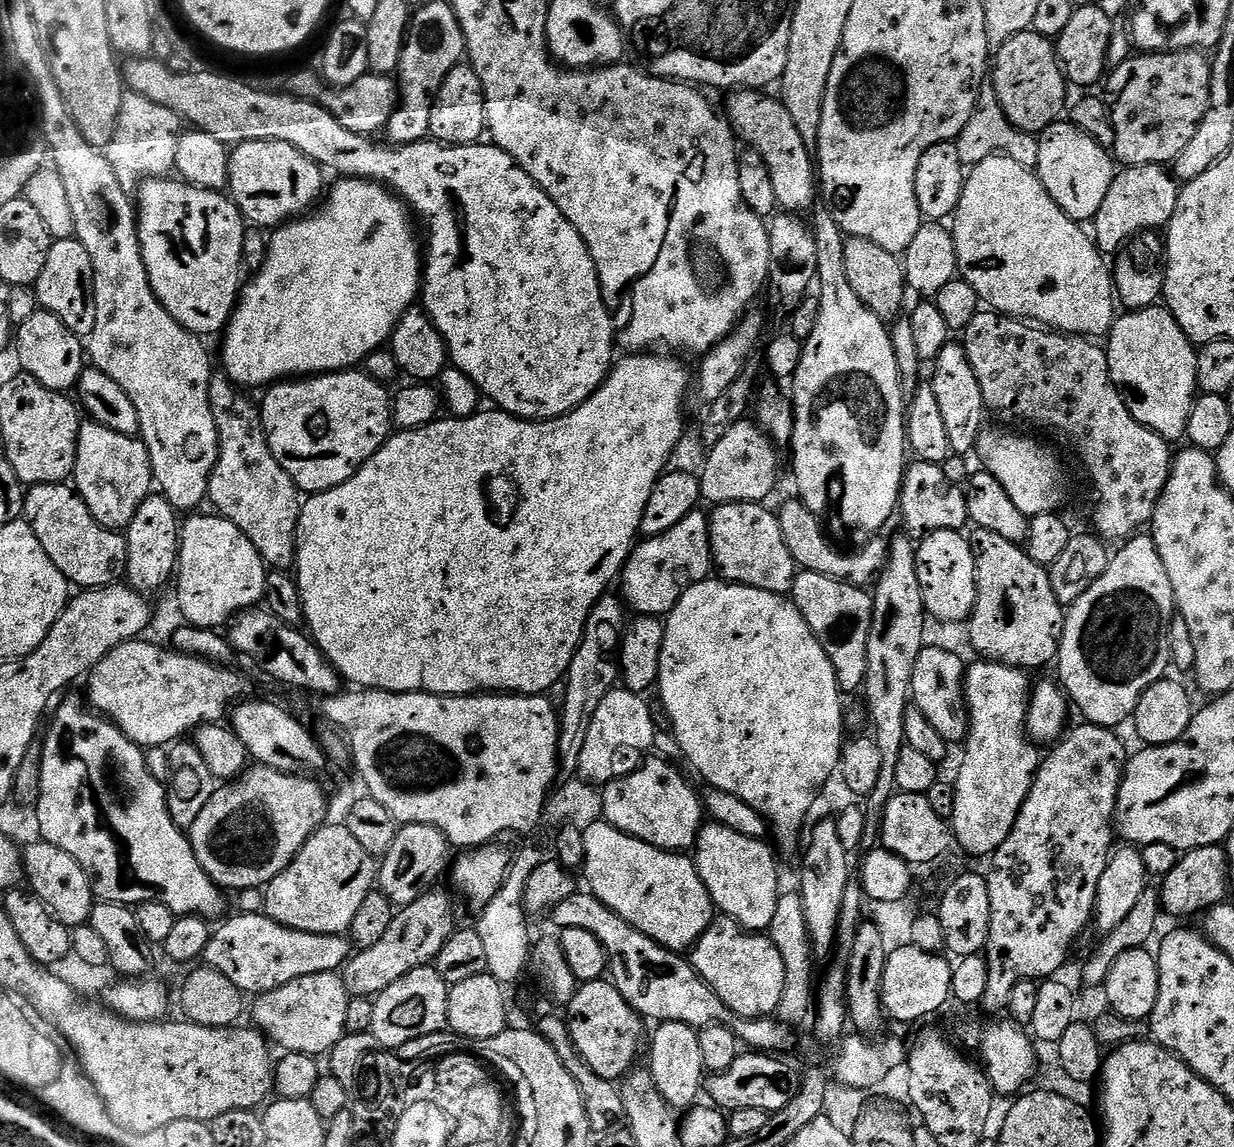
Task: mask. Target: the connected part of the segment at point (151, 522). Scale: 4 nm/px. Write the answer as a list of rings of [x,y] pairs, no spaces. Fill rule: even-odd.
[[[162,494],[147,496],[138,506],[138,514],[128,523],[126,539],[128,541],[127,583],[136,592],[153,594],[159,588],[169,587],[180,559],[181,517],[175,506]]]

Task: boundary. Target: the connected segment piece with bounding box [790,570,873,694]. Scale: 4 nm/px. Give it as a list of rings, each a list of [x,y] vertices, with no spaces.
[[[800,570],[792,583],[790,599],[802,618],[806,618],[822,650],[826,650],[826,658],[830,658],[830,666],[834,666],[841,693],[859,693],[867,676],[867,640],[871,632],[873,593],[847,584],[845,580],[826,578],[826,574]]]

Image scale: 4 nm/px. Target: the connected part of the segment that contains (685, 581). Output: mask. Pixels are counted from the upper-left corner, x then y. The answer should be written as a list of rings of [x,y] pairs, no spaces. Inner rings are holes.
[[[697,510],[686,514],[674,530],[641,539],[633,547],[622,573],[622,596],[631,611],[633,608],[640,616],[667,617],[692,584],[701,584],[713,575],[712,530],[709,517],[705,513],[703,516],[702,512]]]

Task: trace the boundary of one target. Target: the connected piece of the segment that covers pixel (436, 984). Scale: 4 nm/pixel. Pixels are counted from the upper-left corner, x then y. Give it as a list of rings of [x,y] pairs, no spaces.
[[[435,967],[410,970],[394,986],[390,986],[374,1000],[374,1018],[370,1035],[385,1050],[398,1050],[406,1042],[414,1042],[426,1034],[443,1032],[448,1028],[448,989]]]

